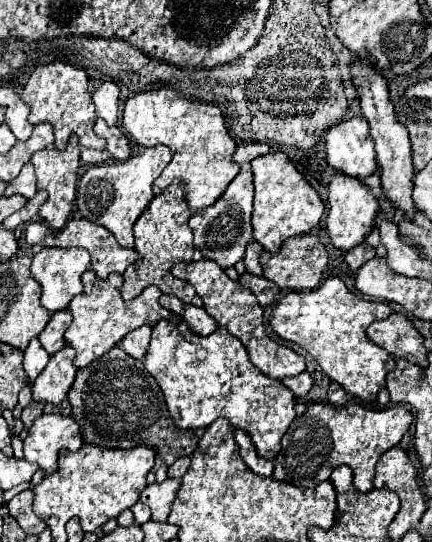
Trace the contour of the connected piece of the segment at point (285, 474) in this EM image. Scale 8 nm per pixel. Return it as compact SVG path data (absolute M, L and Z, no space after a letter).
M310 404L306 414L294 418L282 438L282 450L276 458L274 478L296 486L316 486L330 478L336 466L348 464L354 472L354 486L360 492L374 488L374 468L382 452L396 446L412 424L412 414L404 406L366 408L362 404Z

